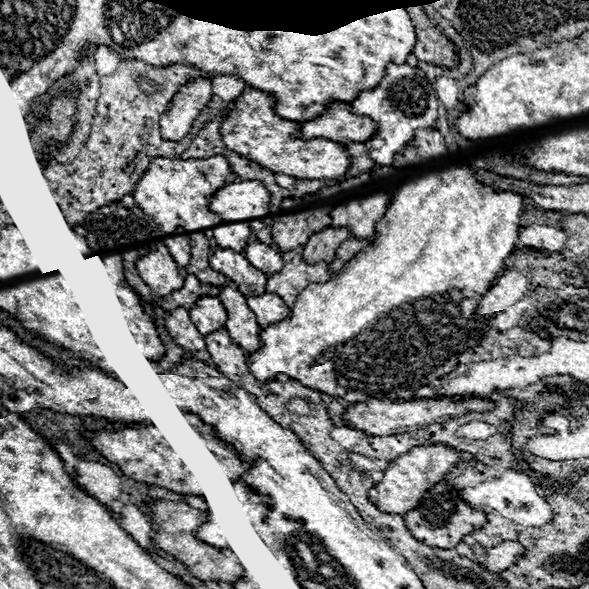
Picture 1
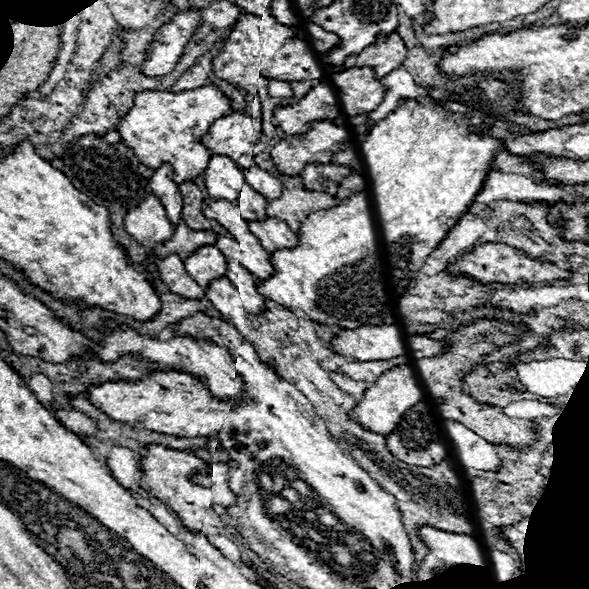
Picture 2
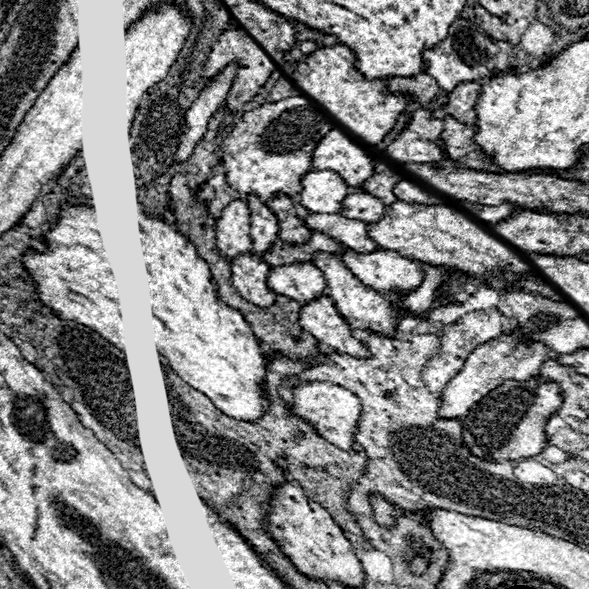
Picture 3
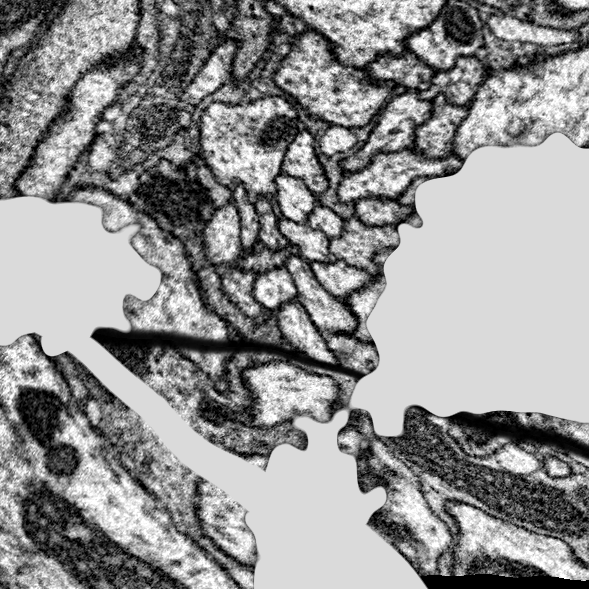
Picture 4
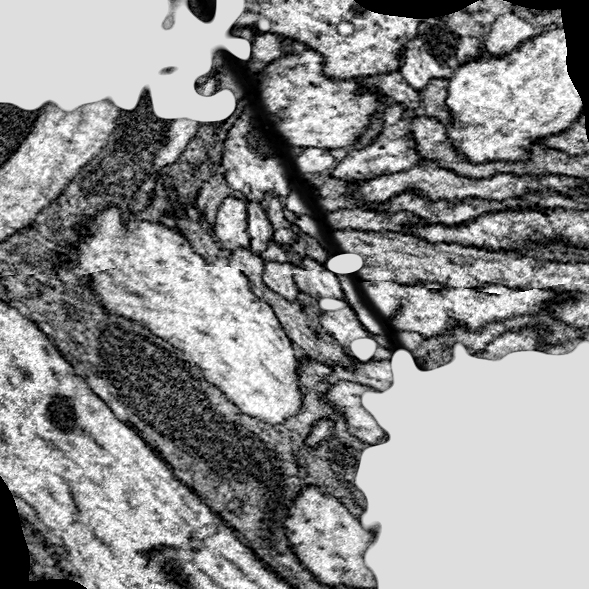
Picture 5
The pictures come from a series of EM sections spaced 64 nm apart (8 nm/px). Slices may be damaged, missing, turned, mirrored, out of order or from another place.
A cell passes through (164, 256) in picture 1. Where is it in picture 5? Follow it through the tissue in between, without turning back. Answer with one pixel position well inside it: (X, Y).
(230, 227)

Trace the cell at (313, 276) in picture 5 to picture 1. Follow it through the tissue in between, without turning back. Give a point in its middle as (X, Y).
(210, 315)

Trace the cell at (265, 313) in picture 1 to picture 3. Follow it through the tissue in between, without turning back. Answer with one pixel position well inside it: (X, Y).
(383, 270)

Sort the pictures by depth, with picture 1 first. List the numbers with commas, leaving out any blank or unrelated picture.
1, 2, 4, 3, 5

